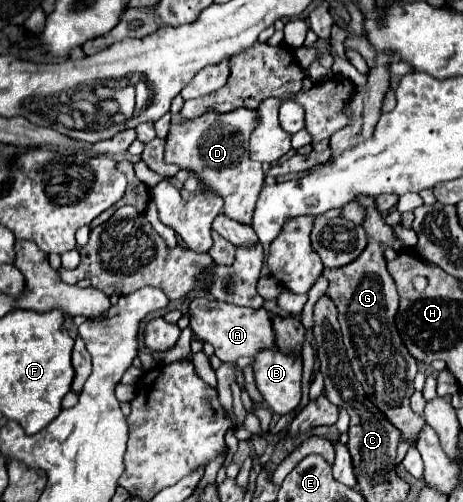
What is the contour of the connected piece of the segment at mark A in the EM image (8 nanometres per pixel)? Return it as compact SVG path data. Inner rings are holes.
M195 297L189 303L191 329L197 339L207 341L215 347L215 355L221 361L237 361L237 357L253 357L261 347L273 347L273 329L269 327L269 313L265 309L237 307L217 299Z

